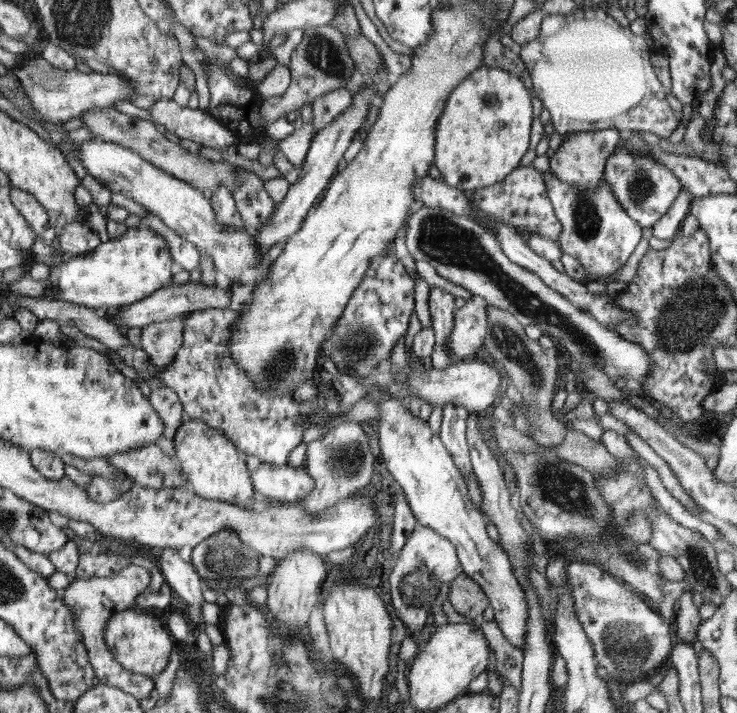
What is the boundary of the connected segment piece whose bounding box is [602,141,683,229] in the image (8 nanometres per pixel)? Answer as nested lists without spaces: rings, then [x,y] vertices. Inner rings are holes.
[[[619,142],[610,152],[602,178],[613,187],[614,195],[626,213],[643,228],[653,228],[674,205],[683,187],[680,180],[672,174],[664,164],[658,164],[650,154],[638,154],[636,148],[628,146],[628,142]]]

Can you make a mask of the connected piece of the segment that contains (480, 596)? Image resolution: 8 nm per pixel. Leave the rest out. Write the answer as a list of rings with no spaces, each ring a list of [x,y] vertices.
[[[462,572],[453,580],[450,602],[458,614],[480,620],[489,605],[489,597],[477,581]]]

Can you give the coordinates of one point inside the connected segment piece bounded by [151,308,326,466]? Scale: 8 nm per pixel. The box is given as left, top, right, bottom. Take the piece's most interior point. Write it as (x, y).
(209, 384)

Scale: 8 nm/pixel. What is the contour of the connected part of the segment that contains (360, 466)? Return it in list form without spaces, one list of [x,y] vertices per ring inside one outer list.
[[[344,422],[307,444],[304,467],[314,479],[314,490],[298,504],[306,513],[318,513],[347,499],[370,482],[374,474],[374,456],[370,452],[364,430],[356,422]]]

